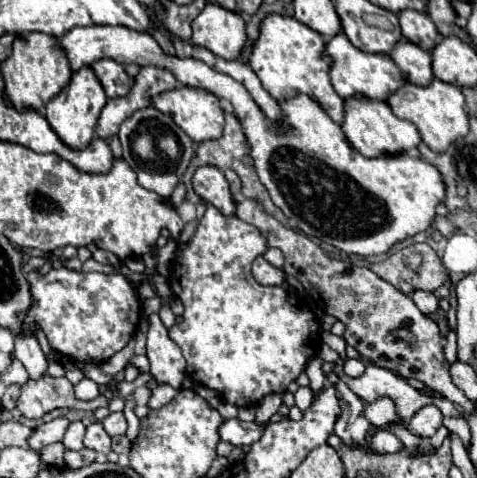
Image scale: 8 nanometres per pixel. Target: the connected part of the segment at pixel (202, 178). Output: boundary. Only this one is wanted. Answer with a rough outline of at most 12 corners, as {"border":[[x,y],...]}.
{"border":[[198,167],[194,191],[232,217],[236,203],[228,181],[218,167]]}

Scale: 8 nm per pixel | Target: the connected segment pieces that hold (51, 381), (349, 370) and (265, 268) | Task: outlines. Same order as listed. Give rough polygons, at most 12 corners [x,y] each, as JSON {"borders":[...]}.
{"borders":[[[66,377],[28,379],[16,407],[40,419],[58,407],[92,411],[106,407],[76,399]],[[346,359],[344,373],[358,377],[364,373],[366,363],[360,359]],[[264,257],[254,259],[252,275],[260,285],[282,285],[284,271]]]}

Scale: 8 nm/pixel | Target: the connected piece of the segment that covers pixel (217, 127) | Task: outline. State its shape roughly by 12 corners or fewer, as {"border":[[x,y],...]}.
{"border":[[176,87],[152,105],[196,143],[222,135],[208,89]]}

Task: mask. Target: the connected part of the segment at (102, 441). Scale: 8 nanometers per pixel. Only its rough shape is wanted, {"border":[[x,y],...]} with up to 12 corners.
{"border":[[100,421],[86,427],[84,445],[98,453],[110,451],[110,435]]}

